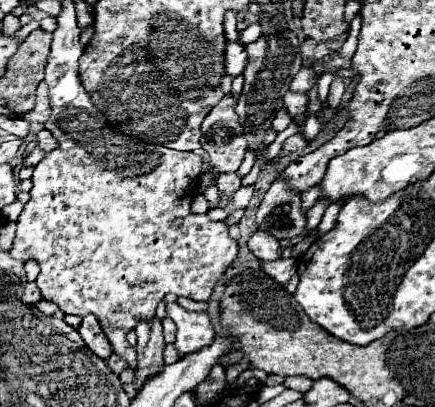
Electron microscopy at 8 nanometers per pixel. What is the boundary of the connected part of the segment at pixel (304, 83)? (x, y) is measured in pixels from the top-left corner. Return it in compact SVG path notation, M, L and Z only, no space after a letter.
M303 67L303 69L295 75L295 79L291 81L291 91L301 91L301 93L307 93L307 91L309 91L315 83L317 83L315 73L313 73L311 69Z

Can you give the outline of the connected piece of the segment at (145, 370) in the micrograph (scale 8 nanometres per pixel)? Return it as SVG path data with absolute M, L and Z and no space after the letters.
M159 319L153 321L141 321L135 327L137 333L137 389L147 383L147 379L153 379L159 375L159 371L165 367L163 361L163 351L165 351L165 341L163 341L163 327Z

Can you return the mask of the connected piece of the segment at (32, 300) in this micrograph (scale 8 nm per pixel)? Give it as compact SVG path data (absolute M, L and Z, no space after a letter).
M27 283L25 293L23 293L21 301L23 301L23 303L27 303L27 305L35 305L39 299L41 299L41 293L39 293L37 285L35 285L35 283Z

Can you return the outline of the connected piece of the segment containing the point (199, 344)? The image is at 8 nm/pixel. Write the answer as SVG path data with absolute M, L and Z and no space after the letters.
M177 303L167 305L167 315L177 325L177 341L175 347L181 355L199 351L213 343L215 329L211 325L211 319L207 313L187 311Z

